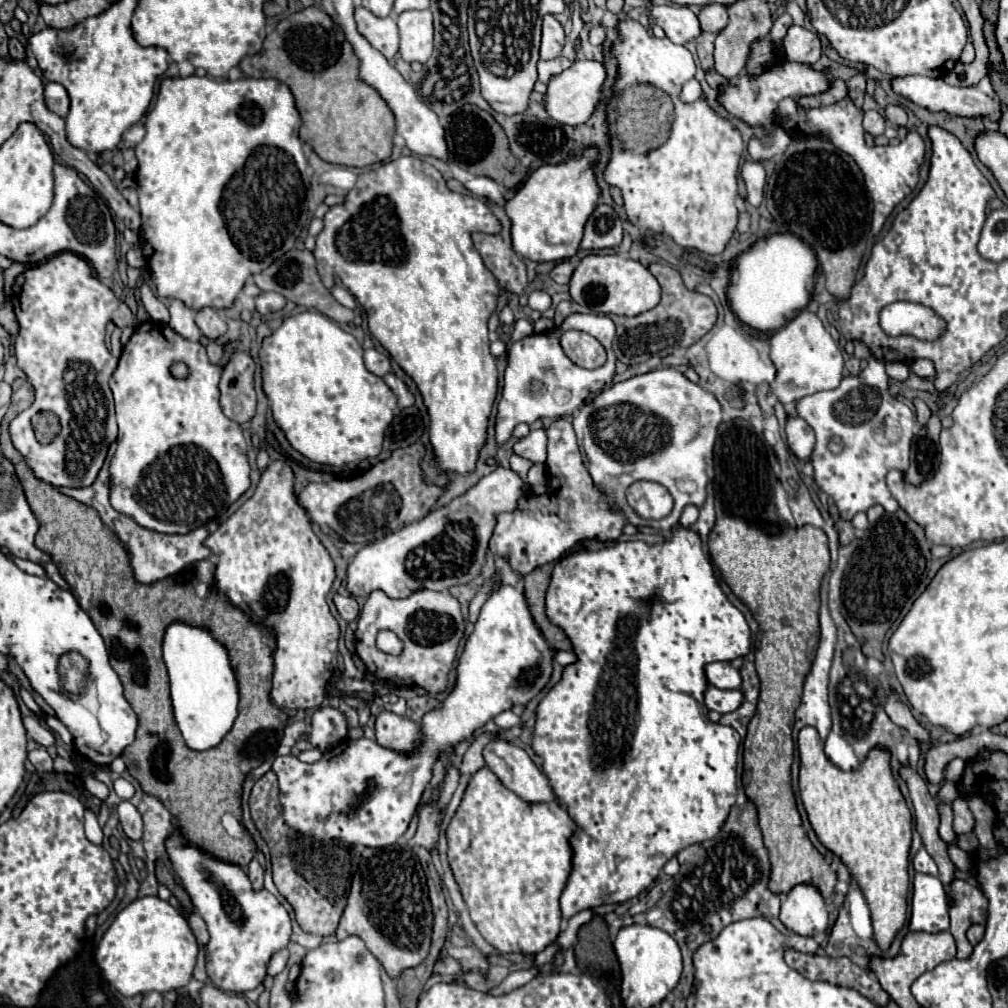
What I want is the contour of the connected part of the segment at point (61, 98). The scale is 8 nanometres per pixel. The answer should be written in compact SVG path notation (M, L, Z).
M47 83L45 85L45 105L57 113L59 117L67 117L69 113L69 97L63 85L59 83Z

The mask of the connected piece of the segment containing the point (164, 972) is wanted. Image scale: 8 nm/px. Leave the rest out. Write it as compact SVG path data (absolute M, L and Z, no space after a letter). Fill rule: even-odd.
M139 897L131 901L105 931L103 939L97 945L97 967L101 969L103 981L125 997L145 995L149 991L167 993L185 987L193 979L197 955L199 955L197 939L191 933L191 927L179 909L175 909L173 905L169 905L169 901L163 901L159 897Z

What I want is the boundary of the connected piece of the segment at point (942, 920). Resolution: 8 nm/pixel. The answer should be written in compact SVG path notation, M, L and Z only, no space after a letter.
M915 873L913 897L911 897L911 931L939 933L949 929L947 897L939 877Z

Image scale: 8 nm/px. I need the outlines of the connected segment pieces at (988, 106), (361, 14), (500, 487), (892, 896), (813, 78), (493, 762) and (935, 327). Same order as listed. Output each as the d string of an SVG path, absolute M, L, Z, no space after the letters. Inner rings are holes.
M907 75L907 77L897 77L893 81L893 89L895 93L911 99L913 103L927 107L931 111L947 111L951 115L961 115L961 117L991 117L993 121L999 119L1001 109L999 103L991 97L987 97L979 87L953 87L947 85L941 77L933 79L933 77L921 77L921 75Z
M361 5L355 7L355 23L359 33L387 59L391 59L399 49L397 23L391 17L375 17L369 9Z
M497 467L493 473L485 475L479 479L477 485L473 485L467 493L455 497L449 505L443 505L439 509L433 509L427 513L423 519L413 521L399 531L387 533L383 539L377 539L369 545L365 545L349 563L347 569L347 589L353 597L367 597L371 591L381 589L389 597L399 599L399 597L409 597L411 593L419 589L433 589L433 591L443 591L453 585L467 585L475 577L481 575L481 569L485 565L487 557L487 543L495 527L495 515L503 511L513 511L517 507L517 499L525 493L525 483L517 473L511 469Z
M815 727L799 731L797 747L801 757L799 793L809 821L821 843L841 857L861 887L871 909L875 941L885 951L905 921L911 847L911 811L893 777L891 753L875 747L857 769L843 771L827 759Z
M781 13L777 19L775 19L775 25L769 33L769 39L771 43L775 45L775 57L777 57L777 63L773 63L769 69L765 69L761 75L741 75L739 77L739 83L723 83L719 85L719 91L717 91L717 101L733 115L733 117L739 117L745 125L753 127L753 129L759 129L763 135L771 135L773 129L781 127L783 123L783 117L779 115L779 103L787 97L791 99L799 99L799 97L807 97L807 95L819 95L819 93L825 93L833 81L833 75L831 73L825 73L825 71L819 71L819 69L813 69L811 65L803 65L803 63L797 63L797 61L789 61L785 55L783 55L783 37L787 35L787 27L791 25L791 17L787 13Z
M491 741L483 749L483 757L487 767L501 779L501 783L521 799L533 803L555 799L549 779L515 743Z
M899 301L881 311L881 327L887 335L913 335L919 341L935 341L945 333L947 323L925 305Z

